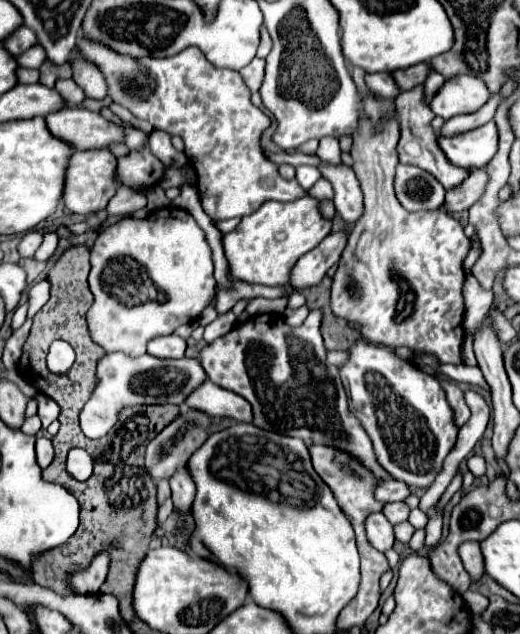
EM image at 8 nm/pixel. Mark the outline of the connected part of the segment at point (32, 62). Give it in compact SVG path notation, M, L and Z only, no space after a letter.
M37 44L37 46L29 48L27 52L23 52L23 54L17 58L17 64L19 64L19 66L25 66L25 68L39 68L45 59L45 50L41 50L41 46Z

